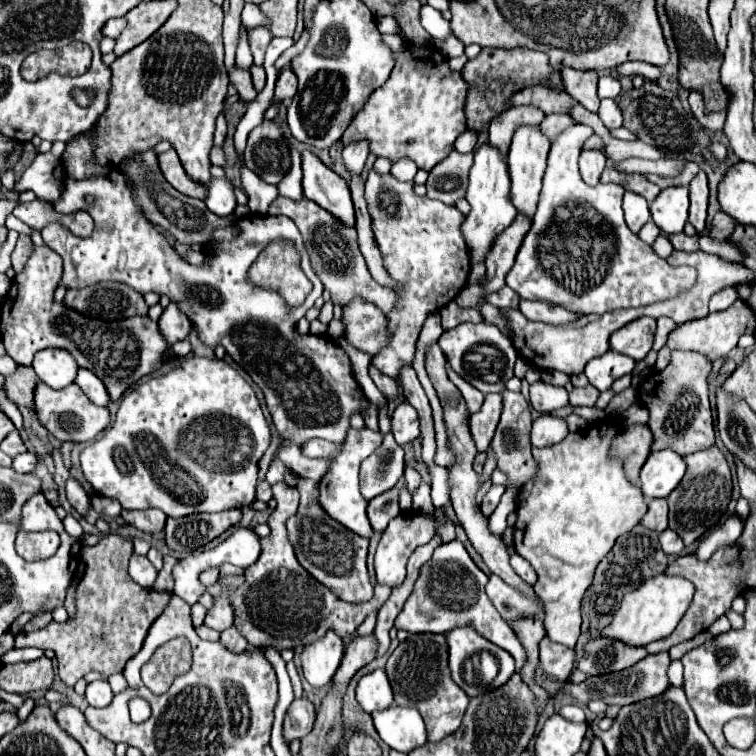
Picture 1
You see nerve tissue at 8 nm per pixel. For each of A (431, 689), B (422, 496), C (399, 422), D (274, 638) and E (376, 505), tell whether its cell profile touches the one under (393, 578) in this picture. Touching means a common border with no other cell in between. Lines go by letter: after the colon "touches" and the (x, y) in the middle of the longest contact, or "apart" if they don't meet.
A: apart
B: touches (423, 515)
C: apart
D: touches (385, 585)
E: touches (390, 521)

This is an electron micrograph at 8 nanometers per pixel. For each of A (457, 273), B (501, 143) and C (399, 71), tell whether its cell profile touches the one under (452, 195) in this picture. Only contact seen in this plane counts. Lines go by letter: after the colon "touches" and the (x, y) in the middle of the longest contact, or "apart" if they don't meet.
A: touches (439, 200)
B: apart
C: touches (442, 159)

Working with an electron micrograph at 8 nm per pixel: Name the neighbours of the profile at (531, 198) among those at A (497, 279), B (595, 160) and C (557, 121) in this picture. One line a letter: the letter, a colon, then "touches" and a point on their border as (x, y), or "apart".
A: touches (524, 215)
B: apart
C: touches (544, 134)

